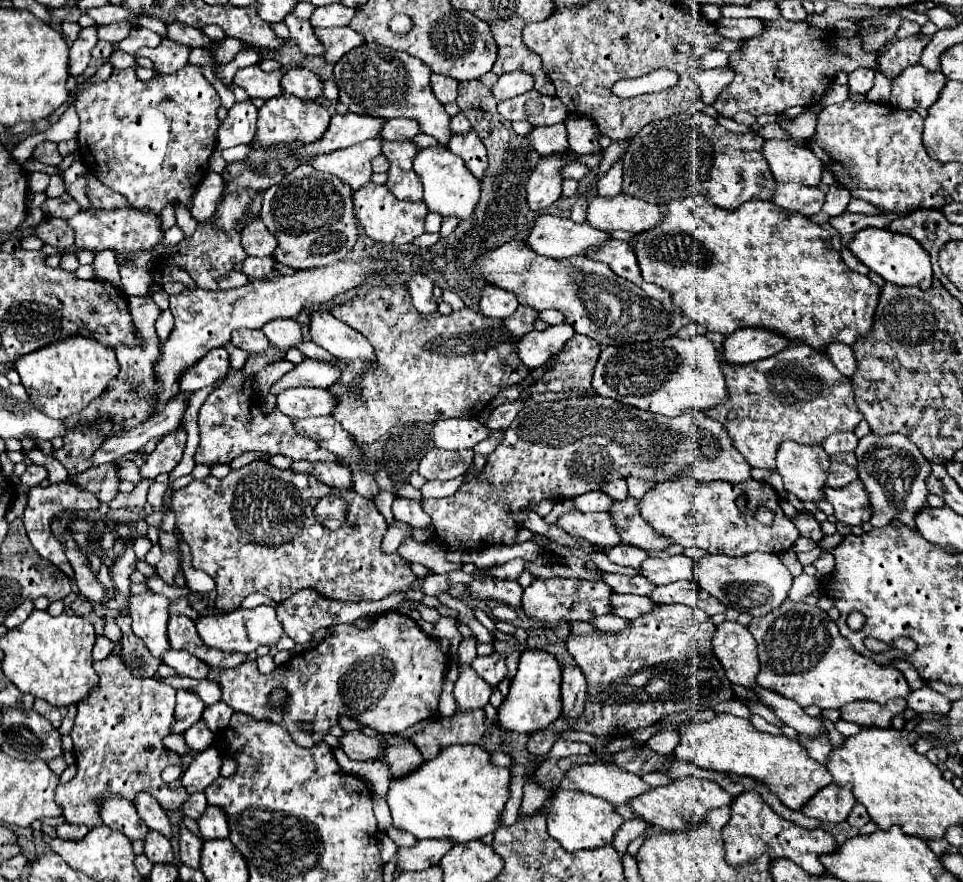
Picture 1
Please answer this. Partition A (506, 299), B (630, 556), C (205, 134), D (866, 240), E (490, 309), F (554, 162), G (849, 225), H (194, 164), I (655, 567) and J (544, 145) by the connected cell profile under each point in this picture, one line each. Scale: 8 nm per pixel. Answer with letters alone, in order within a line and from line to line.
A E
B
C H
D
F
G
I
J

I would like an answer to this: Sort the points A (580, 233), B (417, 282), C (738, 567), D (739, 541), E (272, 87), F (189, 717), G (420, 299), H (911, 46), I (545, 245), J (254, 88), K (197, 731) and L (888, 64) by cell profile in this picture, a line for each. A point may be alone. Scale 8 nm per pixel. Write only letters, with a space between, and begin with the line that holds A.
A I
B G
C
D
E J
F
H L
K

